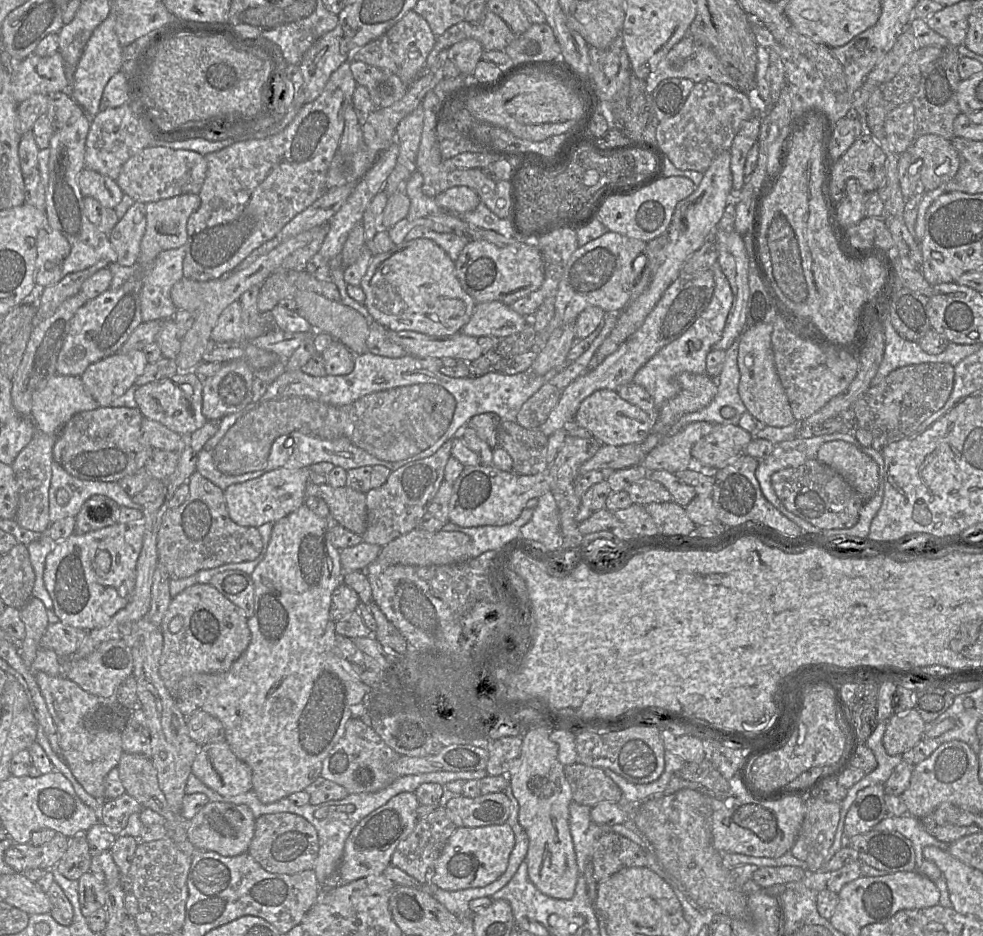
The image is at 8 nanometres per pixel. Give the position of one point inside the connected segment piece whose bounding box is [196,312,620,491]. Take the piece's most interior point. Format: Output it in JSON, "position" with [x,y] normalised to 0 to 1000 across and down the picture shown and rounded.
{"position":[395,439]}

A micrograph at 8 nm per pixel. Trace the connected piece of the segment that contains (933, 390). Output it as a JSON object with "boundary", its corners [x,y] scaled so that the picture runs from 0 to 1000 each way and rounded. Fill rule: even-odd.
{"boundary":[[[937,388],[907,396],[868,432],[872,457],[886,462],[886,478],[896,483],[902,475],[928,464],[963,429],[970,411],[972,391],[964,388]]]}

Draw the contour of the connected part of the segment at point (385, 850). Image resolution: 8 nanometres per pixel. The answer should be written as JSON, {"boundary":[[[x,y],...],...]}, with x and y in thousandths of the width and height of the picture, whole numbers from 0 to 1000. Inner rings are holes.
{"boundary":[[[409,846],[393,859],[369,874],[354,893],[344,927],[347,944],[354,944],[373,936],[388,935],[398,923],[398,917],[405,902],[421,887],[425,873],[426,857],[422,847]]]}

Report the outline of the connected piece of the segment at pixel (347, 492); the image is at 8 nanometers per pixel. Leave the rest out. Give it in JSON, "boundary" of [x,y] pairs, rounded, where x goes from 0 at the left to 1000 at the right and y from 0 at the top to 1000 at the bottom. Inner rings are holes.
{"boundary":[[[314,515],[311,520],[311,531],[323,531],[330,534],[335,543],[339,558],[350,564],[368,572],[373,562],[372,529],[354,519],[338,520],[336,517],[321,518]]]}

